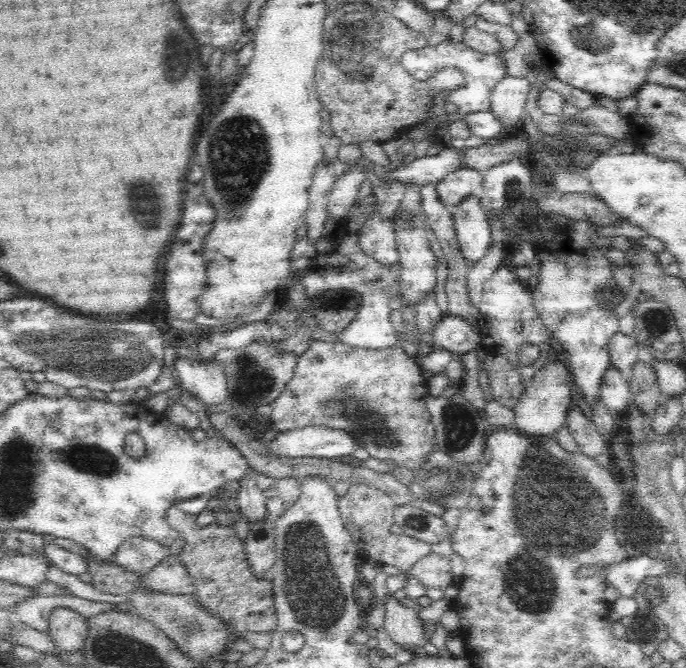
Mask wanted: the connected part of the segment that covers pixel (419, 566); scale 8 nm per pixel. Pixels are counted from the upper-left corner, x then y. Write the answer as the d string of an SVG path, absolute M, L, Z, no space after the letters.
M433 551L418 560L408 573L426 589L436 588L444 593L444 590L453 584L454 575L450 571L449 558Z

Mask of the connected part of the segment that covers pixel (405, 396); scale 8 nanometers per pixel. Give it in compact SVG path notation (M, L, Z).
M312 341L299 356L292 378L282 394L271 402L271 420L276 429L290 431L308 425L330 426L356 436L371 458L380 461L392 460L395 469L405 468L409 472L425 466L427 457L436 444L435 430L427 409L426 396L429 382L422 375L422 367L415 357L410 357L400 342L385 349L353 347L338 341Z

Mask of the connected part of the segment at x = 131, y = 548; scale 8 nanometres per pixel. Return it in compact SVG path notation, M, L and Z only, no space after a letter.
M132 536L118 547L112 562L122 569L144 576L167 557L168 549L154 540Z

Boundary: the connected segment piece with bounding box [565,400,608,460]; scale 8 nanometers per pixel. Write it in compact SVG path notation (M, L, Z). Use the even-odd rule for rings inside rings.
M575 400L569 408L565 425L570 429L574 440L578 443L580 454L596 460L600 454L608 452L606 441L598 431L598 427L594 422L588 420Z

